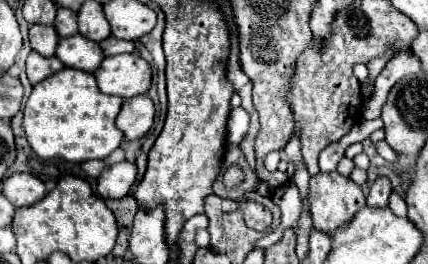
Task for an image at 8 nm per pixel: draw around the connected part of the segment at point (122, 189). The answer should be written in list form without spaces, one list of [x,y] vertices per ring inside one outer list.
[[[118,162],[110,164],[98,176],[98,194],[102,198],[122,198],[130,192],[136,180],[136,166],[132,162]]]

